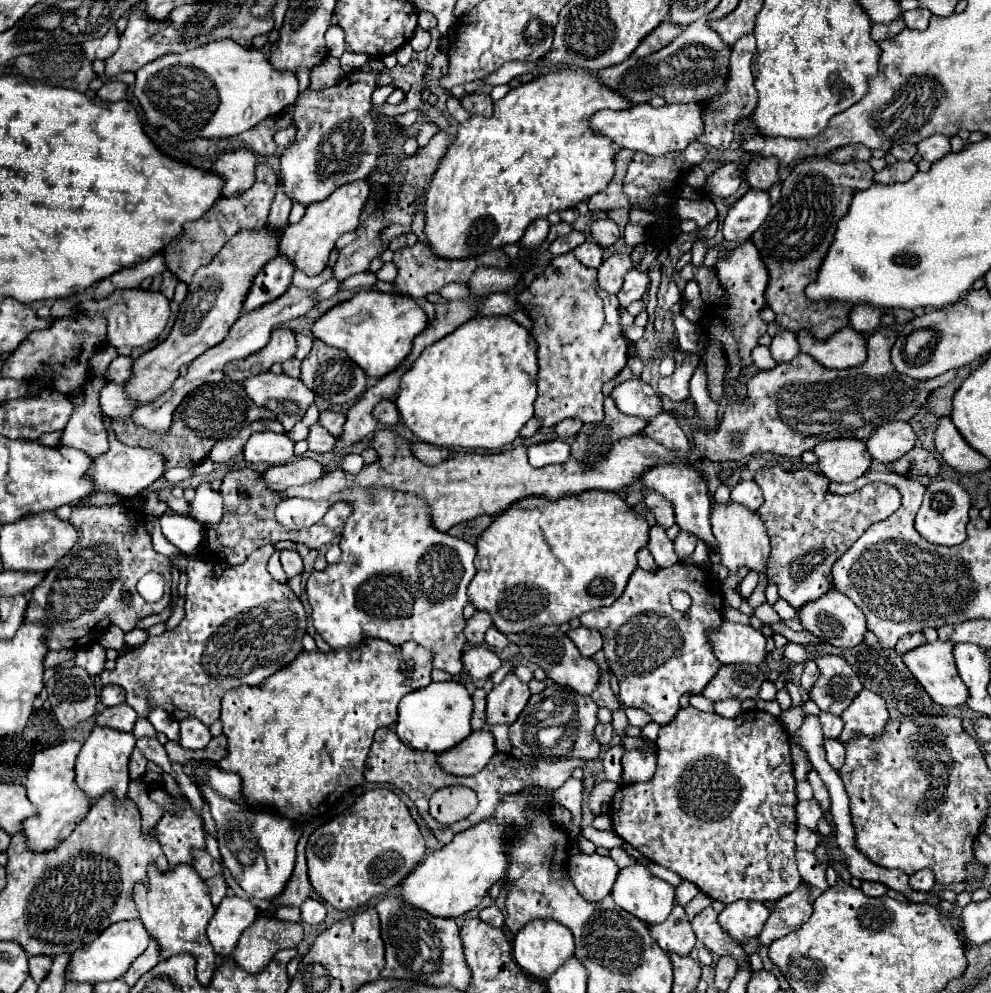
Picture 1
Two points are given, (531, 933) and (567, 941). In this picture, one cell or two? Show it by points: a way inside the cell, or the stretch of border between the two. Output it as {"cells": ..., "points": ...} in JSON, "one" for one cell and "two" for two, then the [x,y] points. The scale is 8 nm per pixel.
{"cells":"one","points":[[549,938]]}

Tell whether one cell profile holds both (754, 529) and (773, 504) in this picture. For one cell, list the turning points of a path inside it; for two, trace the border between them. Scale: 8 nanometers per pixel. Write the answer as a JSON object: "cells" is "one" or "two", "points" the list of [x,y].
{"cells":"two","points":[[757,511],[766,527],[771,544],[770,557],[764,574]]}

